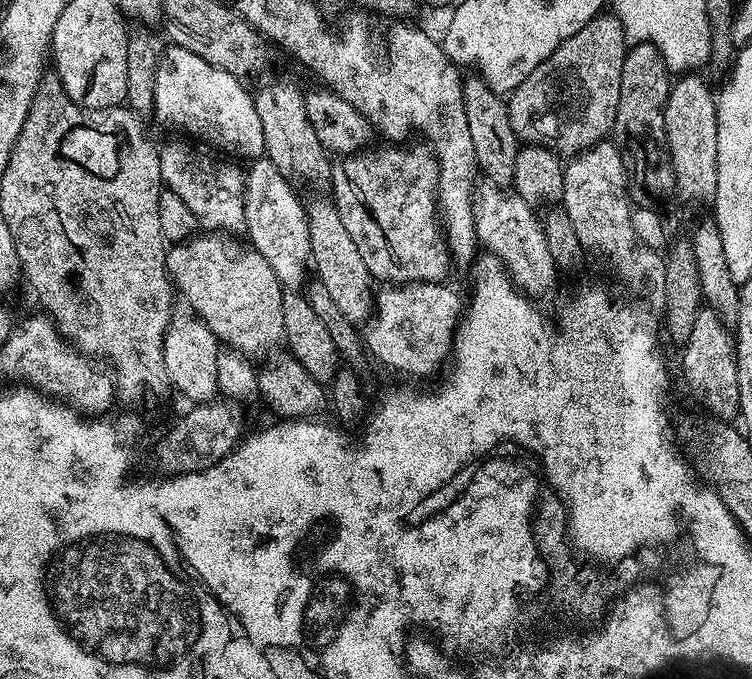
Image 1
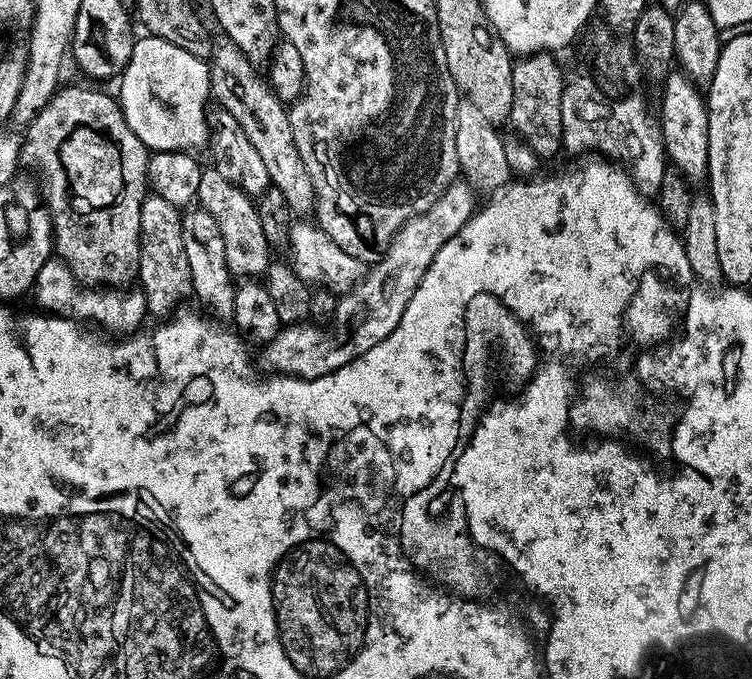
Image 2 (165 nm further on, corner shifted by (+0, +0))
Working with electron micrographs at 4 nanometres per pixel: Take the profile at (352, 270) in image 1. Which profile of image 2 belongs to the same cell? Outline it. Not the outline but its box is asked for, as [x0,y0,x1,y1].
[210,36,316,214]

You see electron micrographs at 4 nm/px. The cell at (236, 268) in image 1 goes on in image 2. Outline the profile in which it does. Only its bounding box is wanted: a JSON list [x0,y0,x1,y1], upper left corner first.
[196,166,270,277]

